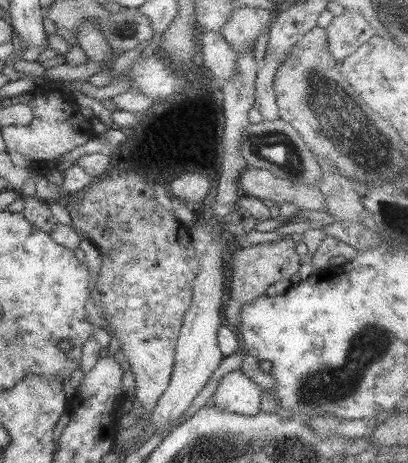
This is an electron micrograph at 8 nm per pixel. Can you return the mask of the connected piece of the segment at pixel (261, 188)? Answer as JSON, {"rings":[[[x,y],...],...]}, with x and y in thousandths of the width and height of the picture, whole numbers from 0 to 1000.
{"rings":[[[600,363],[583,382],[583,410],[596,423],[664,432],[672,438],[711,436],[733,454],[797,451],[797,430],[775,400],[679,384],[640,363]]]}

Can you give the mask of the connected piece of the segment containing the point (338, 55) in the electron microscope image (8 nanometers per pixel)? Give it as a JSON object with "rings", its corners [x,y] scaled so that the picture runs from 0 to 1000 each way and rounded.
{"rings":[[[843,19],[794,63],[804,108],[816,127],[836,132],[914,80],[919,69],[892,37],[885,28]]]}

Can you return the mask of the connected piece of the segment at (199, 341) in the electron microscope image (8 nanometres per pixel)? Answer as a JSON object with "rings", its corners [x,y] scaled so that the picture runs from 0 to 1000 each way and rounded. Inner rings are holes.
{"rings":[[[522,477],[502,486],[478,484],[463,508],[493,581],[483,585],[478,603],[473,603],[468,659],[453,672],[434,728],[417,821],[404,849],[385,864],[380,883],[370,886],[370,894],[365,894],[365,920],[358,927],[355,946],[409,924],[414,914],[446,896],[449,888],[468,875],[483,849],[507,829],[507,821],[547,775],[537,749],[532,749],[529,713],[542,704],[537,670],[542,670],[539,644],[547,639],[547,592],[539,575],[547,570],[542,544],[551,542],[554,533],[542,523],[537,501],[527,501],[522,490]]]}

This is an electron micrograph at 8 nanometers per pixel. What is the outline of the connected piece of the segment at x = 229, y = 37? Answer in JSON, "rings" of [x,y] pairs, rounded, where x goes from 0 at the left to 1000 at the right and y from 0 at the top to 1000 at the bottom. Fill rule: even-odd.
{"rings":[[[576,9],[559,48],[537,65],[537,73],[578,114],[591,117],[620,99],[637,73],[652,69],[657,24]]]}

